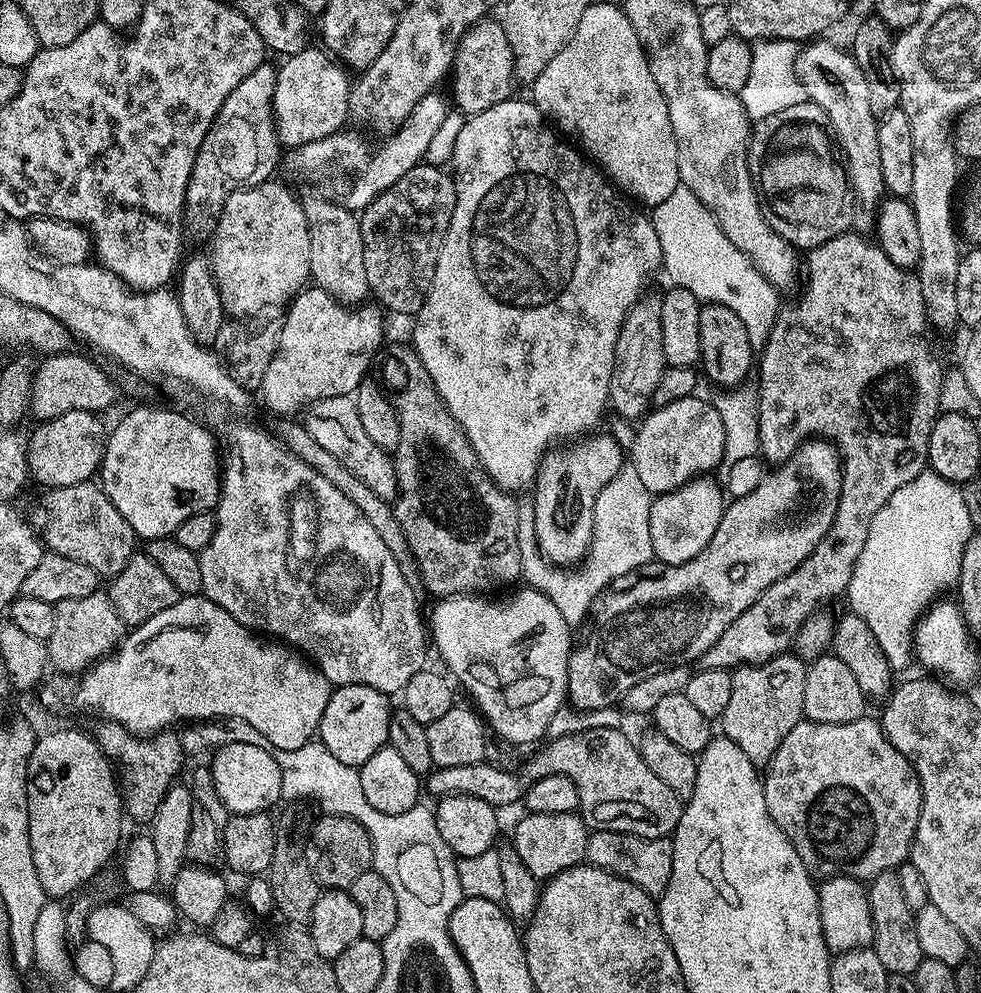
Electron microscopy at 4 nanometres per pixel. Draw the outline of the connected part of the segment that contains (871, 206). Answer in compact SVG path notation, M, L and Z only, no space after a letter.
M820 38L809 52L805 51L798 61L800 79L804 85L807 99L813 104L822 106L832 123L832 130L836 143L844 158L844 164L848 168L848 179L852 182L852 194L856 202L856 215L854 228L857 233L868 234L873 231L874 221L878 215L881 200L885 199L886 189L882 180L882 162L878 151L878 117L870 110L870 94L866 91L866 78L858 66L858 62L852 57L851 51L839 48L836 44Z

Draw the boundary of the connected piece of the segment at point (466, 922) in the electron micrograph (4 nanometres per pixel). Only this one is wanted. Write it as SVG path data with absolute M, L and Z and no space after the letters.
M482 898L461 899L454 914L448 919L448 932L468 968L474 966L524 966L523 941L515 921L497 902Z

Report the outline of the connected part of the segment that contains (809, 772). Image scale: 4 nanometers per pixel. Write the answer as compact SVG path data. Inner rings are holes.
M801 718L794 726L794 730L790 730L790 734L786 734L786 738L782 738L782 746L778 746L778 750L766 765L768 773L765 771L762 776L766 810L770 810L770 818L774 818L774 822L778 822L778 826L786 834L786 838L790 838L790 842L796 847L801 858L806 862L812 862L815 856L821 856L822 859L837 864L840 867L837 869L843 875L861 882L871 882L878 874L891 872L909 859L914 834L918 830L918 818L922 806L920 779L914 766L886 738L883 723L879 719L868 719L861 718L845 724L819 724L813 720Z

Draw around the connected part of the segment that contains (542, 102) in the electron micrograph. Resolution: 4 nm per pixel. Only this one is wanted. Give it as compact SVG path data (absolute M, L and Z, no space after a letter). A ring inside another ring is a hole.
M592 3L582 18L578 18L578 26L566 46L562 46L562 50L550 58L550 66L538 74L530 92L536 109L569 141L579 145L599 165L605 177L633 201L641 200L636 202L655 206L665 202L681 185L678 146L670 126L668 103L662 90L658 90L658 82L654 82L654 74L650 74L648 56L640 45L638 34L634 34L634 26L619 3Z

